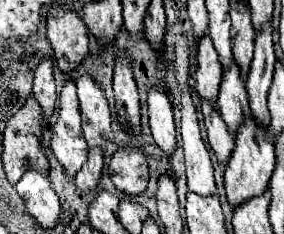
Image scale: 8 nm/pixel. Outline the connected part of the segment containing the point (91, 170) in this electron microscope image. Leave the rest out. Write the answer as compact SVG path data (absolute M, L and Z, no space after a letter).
M90 148L88 162L82 166L82 170L74 178L76 188L80 192L88 194L98 186L100 176L102 176L102 162L104 162L104 152L100 148Z

